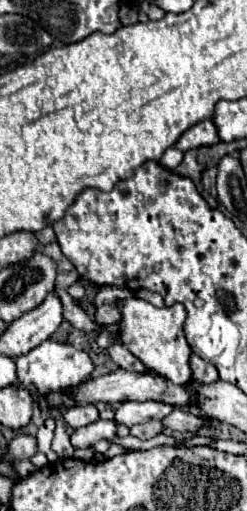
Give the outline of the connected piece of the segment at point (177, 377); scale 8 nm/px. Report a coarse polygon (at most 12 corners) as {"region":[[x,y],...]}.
{"region":[[121,302],[123,320],[111,332],[149,372],[189,384],[191,348],[183,334],[185,308]]}

